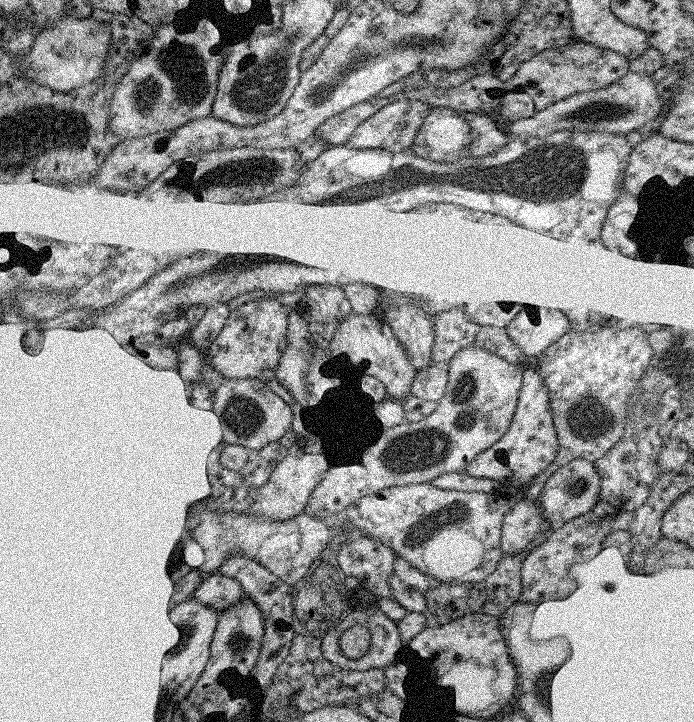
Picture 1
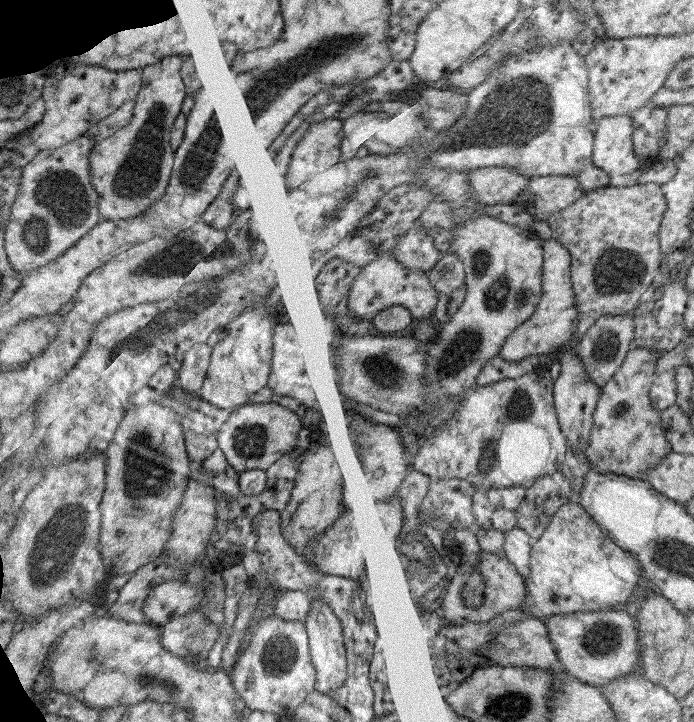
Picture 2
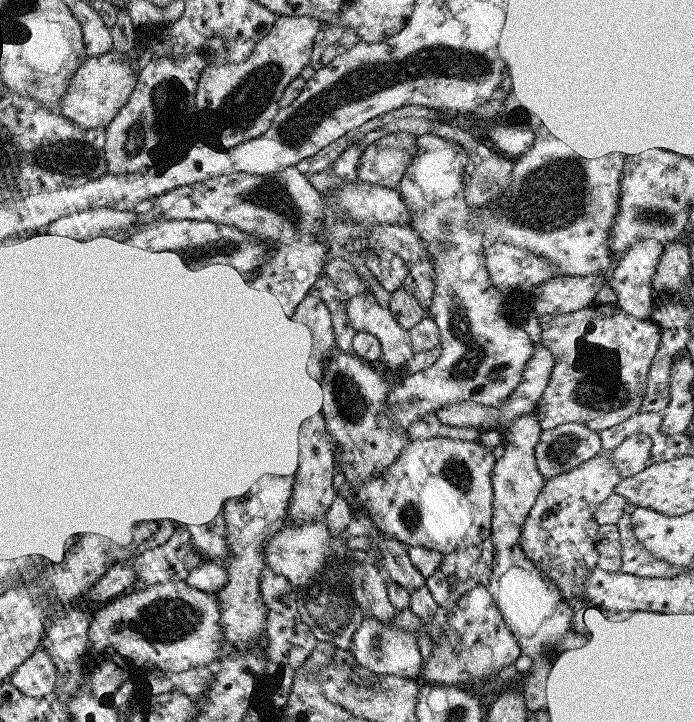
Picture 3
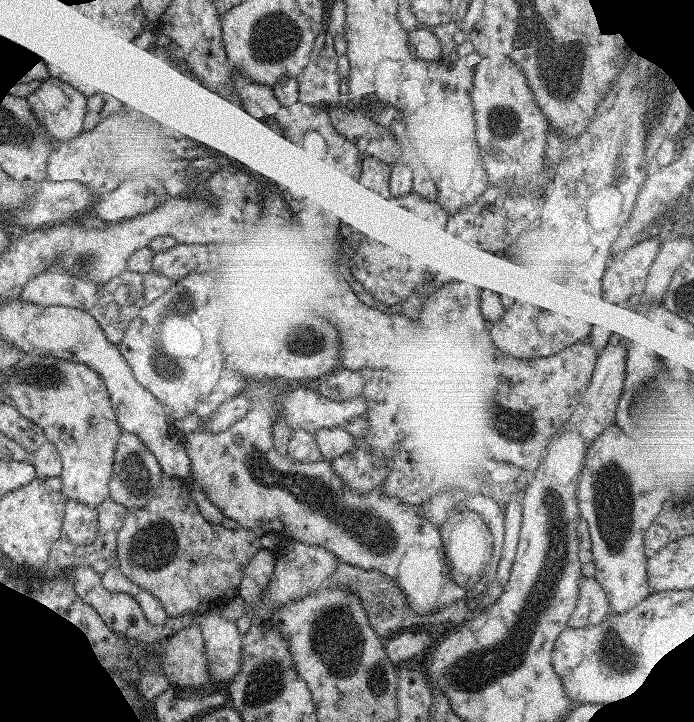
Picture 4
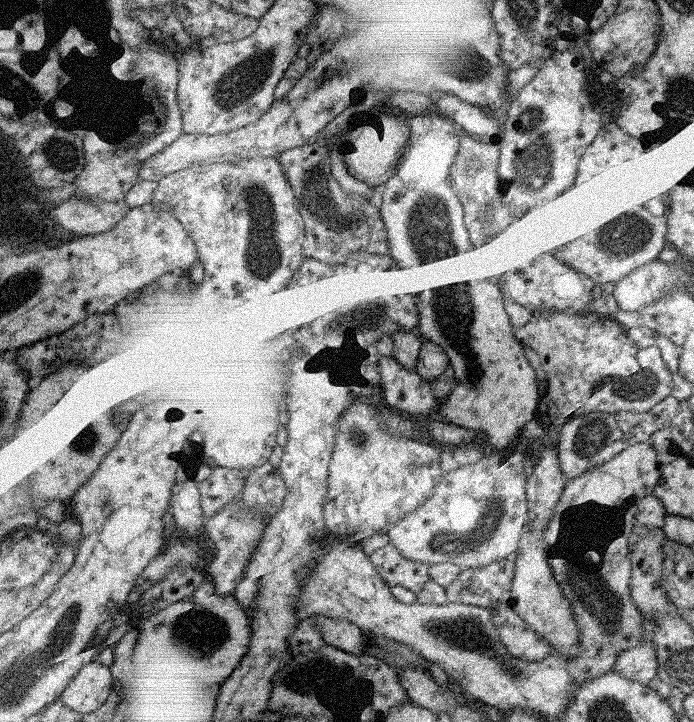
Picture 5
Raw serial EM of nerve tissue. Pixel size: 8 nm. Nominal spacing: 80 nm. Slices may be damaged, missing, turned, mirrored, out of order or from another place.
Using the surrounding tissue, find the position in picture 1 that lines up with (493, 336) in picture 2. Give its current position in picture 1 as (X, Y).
(453, 451)

